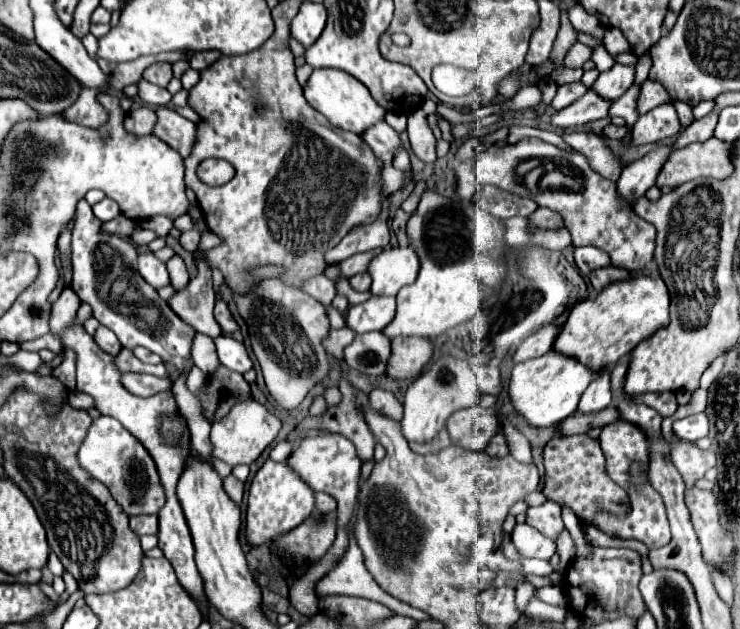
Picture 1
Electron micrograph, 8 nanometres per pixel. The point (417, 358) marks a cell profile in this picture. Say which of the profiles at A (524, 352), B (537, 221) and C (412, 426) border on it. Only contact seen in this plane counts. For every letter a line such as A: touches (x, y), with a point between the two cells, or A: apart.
A: apart
B: apart
C: touches (424, 369)

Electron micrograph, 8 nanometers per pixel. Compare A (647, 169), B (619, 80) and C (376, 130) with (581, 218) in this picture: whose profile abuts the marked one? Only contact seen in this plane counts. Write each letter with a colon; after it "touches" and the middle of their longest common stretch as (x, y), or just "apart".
A: touches (620, 197)
B: apart
C: apart

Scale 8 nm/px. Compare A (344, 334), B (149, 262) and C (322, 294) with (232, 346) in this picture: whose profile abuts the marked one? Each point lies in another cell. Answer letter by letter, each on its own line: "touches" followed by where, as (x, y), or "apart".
A: apart
B: apart
C: apart

